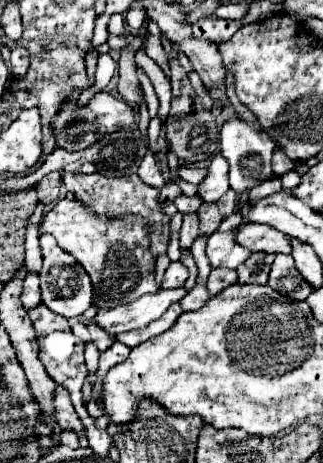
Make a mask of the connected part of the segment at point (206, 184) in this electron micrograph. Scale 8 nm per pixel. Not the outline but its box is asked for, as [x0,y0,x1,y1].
[198,154,228,202]

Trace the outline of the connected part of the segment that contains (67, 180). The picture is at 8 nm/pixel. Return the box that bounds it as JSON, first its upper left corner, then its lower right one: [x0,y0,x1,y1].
[62,174,170,256]

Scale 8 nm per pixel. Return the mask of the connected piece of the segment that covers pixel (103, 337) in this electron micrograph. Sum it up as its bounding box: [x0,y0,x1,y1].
[86,320,116,352]

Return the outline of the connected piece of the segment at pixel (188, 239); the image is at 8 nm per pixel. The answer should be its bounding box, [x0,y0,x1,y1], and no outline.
[180,214,198,250]

